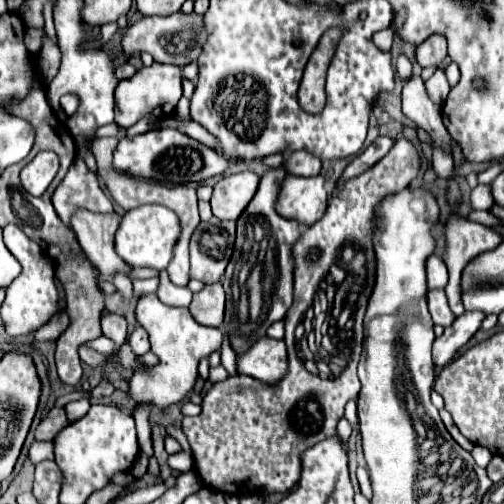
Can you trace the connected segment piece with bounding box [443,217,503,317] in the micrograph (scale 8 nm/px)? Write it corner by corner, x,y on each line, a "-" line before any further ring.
451,217
447,221
445,235
447,249
443,259
449,269
449,283
445,287
445,293
453,315
459,317
465,313
461,305
461,273
465,269
465,261
485,251
493,251
497,245
503,243
503,235
487,225
465,221
461,217

